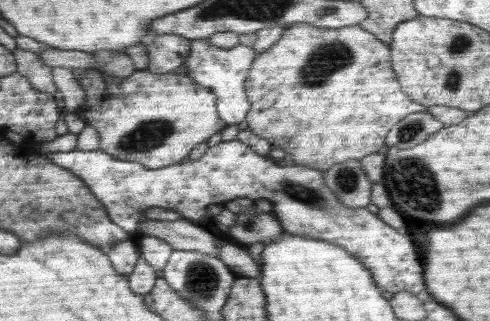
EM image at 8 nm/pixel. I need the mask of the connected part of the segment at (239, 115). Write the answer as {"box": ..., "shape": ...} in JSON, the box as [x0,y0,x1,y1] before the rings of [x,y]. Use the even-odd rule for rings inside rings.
{"box":[182,40,256,125],"shape":[[[191,40],[189,55],[182,66],[185,67],[188,77],[216,95],[216,108],[219,117],[226,125],[241,123],[246,119],[247,112],[250,110],[245,80],[256,56],[252,46],[241,43],[235,47],[223,49],[212,46],[205,40]]]}

